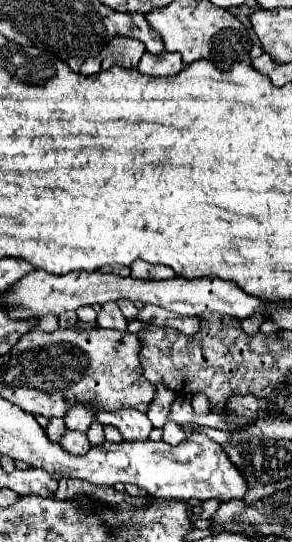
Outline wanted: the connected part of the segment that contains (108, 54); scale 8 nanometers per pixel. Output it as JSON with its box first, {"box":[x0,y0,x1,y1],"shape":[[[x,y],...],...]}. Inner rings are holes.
{"box":[79,34,145,76],"shape":[[[115,34],[109,40],[109,44],[99,52],[99,56],[91,56],[81,64],[79,74],[93,76],[103,70],[109,70],[111,66],[137,70],[137,64],[143,54],[145,54],[145,46],[139,40],[135,40],[131,36]]]}

